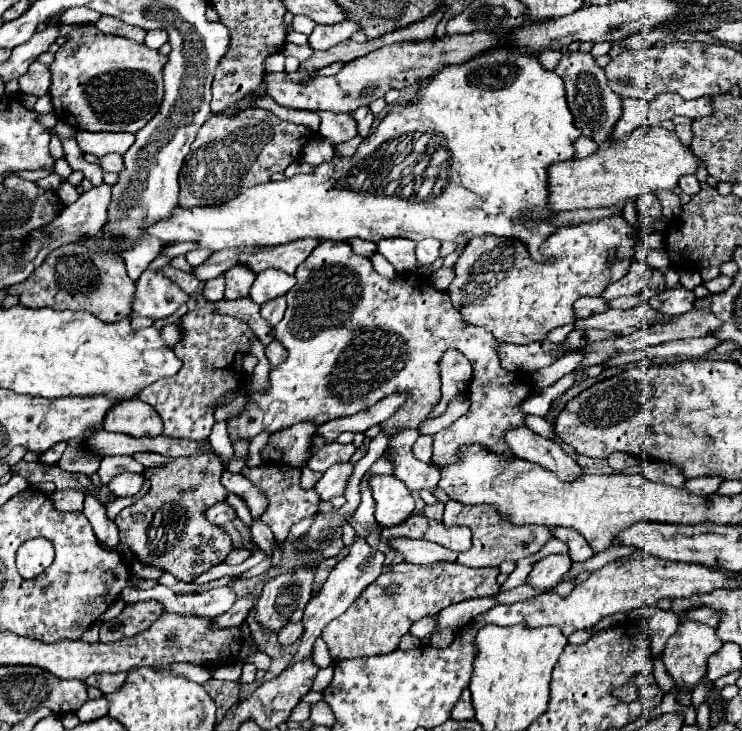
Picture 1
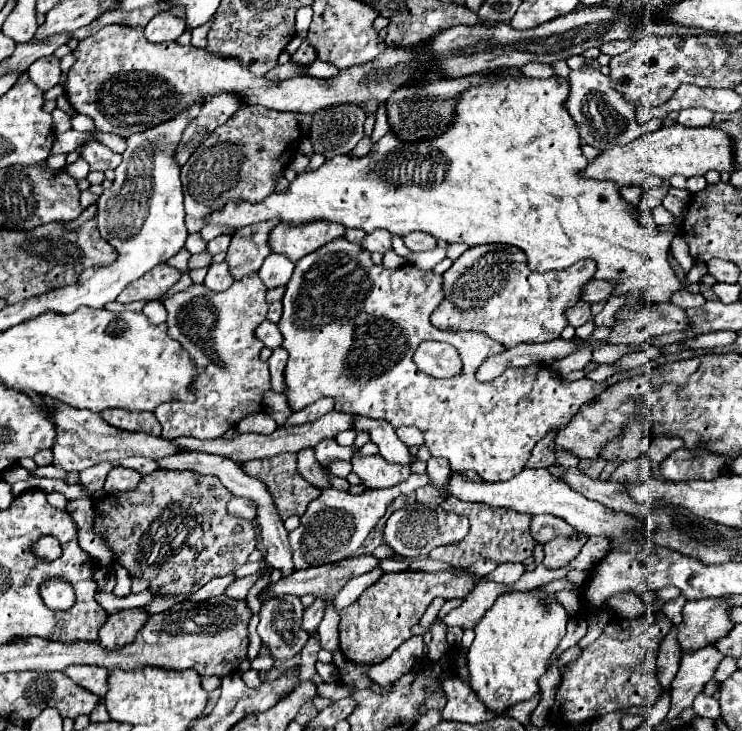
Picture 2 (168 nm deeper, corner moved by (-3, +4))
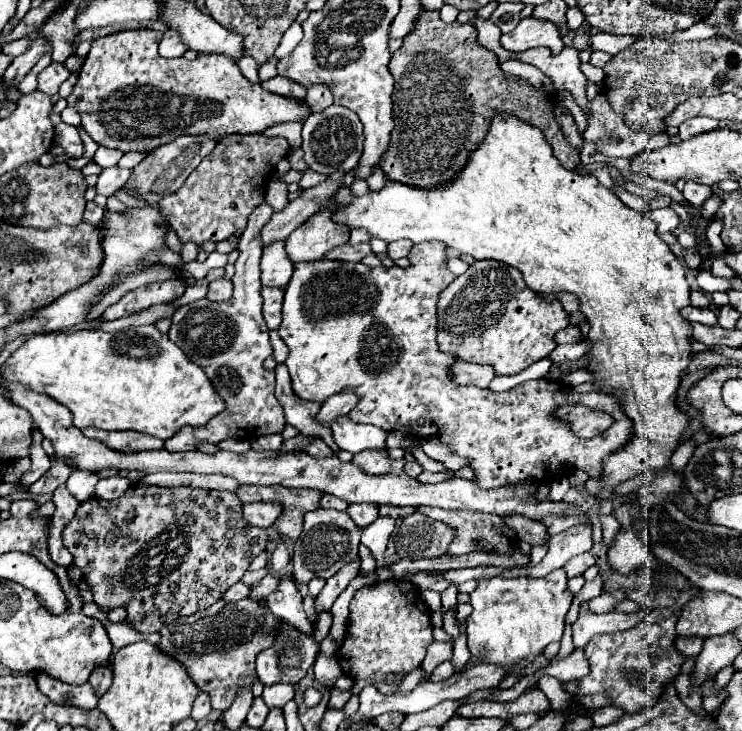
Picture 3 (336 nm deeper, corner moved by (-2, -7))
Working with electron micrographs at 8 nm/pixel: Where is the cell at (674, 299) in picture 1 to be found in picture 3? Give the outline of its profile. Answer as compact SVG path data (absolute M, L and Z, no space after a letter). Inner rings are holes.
M688 306L682 310L682 316L690 322L700 322L700 324L706 324L706 326L716 326L718 324L718 318L716 314L710 310L710 308L694 308L694 306Z

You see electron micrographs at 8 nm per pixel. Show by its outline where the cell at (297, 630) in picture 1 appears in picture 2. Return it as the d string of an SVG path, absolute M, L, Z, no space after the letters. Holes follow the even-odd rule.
M315 601L311 607L305 609L301 627L303 627L307 633L313 633L313 631L317 629L317 625L319 625L321 619L323 619L323 605L319 605L319 601Z

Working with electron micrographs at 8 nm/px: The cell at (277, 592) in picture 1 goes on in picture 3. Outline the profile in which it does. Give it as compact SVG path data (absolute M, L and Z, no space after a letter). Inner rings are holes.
M282 622L274 646L258 654L256 674L264 686L278 682L298 684L314 664L316 654L318 644L312 636L302 636Z

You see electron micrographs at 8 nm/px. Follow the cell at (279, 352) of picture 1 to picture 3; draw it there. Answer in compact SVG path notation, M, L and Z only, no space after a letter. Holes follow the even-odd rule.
M284 364L276 366L276 396L280 400L280 404L284 406L286 412L286 422L294 428L300 430L300 434L304 436L318 436L320 440L324 440L334 454L340 452L340 448L334 444L332 438L332 430L328 426L322 426L316 420L316 414L320 410L320 402L310 402L310 400L302 400L294 394L292 390L292 382L290 382L290 374L288 368Z

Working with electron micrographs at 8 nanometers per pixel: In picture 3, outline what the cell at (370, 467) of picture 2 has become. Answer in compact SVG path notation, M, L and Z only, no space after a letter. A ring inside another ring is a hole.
M364 450L354 454L352 464L360 466L370 474L402 474L406 460L394 460L388 456L388 450Z

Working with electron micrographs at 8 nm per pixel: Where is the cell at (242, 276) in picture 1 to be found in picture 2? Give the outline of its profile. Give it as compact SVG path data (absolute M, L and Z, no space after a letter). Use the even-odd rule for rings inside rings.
M261 221L259 225L249 225L247 229L239 229L231 237L231 245L227 251L225 263L229 265L229 271L235 281L253 275L261 269L265 257L271 253L267 249L267 233L275 227L275 221Z

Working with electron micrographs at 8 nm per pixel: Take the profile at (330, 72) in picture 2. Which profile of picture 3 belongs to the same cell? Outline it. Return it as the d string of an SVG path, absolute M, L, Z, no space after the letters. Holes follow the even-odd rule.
M314 86L314 88L308 88L306 104L308 104L310 112L322 112L322 110L326 110L326 108L332 104L330 88L326 88L326 86Z

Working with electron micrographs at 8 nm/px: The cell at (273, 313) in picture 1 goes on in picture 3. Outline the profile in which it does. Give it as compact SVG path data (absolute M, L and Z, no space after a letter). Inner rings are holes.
M262 288L264 298L264 320L270 330L278 330L282 322L282 298L284 288Z

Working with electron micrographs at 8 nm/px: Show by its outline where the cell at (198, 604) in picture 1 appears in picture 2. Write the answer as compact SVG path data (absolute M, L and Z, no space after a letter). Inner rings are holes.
M267 565L261 567L261 571L259 571L257 575L249 575L249 577L243 577L243 579L235 579L235 581L227 587L225 595L231 597L231 599L239 599L239 601L243 601L243 599L247 597L247 591L255 585L255 581L257 581L265 571L267 571Z

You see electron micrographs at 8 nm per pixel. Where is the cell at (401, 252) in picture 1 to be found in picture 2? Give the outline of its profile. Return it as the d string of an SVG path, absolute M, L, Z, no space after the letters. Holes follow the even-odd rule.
M373 231L373 233L369 233L365 239L363 239L363 249L367 249L367 251L379 251L379 253L387 253L387 251L391 251L393 247L391 247L391 239L393 239L393 235L391 233L387 233L387 231Z

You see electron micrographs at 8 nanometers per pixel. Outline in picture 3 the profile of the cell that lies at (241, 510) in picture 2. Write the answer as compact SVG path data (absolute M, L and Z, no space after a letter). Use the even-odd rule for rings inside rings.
M254 502L254 504L244 504L244 518L258 526L258 528L270 528L276 518L282 514L284 506L278 502Z

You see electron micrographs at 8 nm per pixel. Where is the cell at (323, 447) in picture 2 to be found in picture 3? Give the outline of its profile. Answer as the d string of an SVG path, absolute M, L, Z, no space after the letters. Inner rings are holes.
M312 440L302 452L310 454L310 456L332 456L332 450L322 440Z

